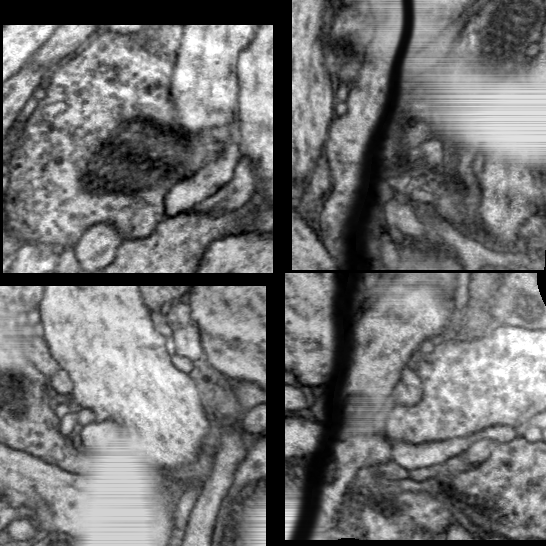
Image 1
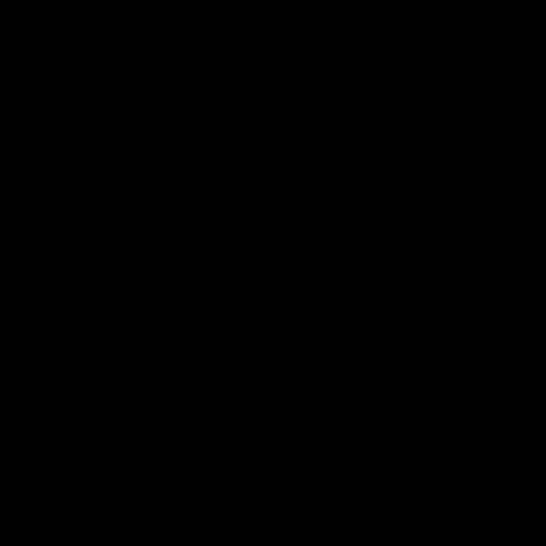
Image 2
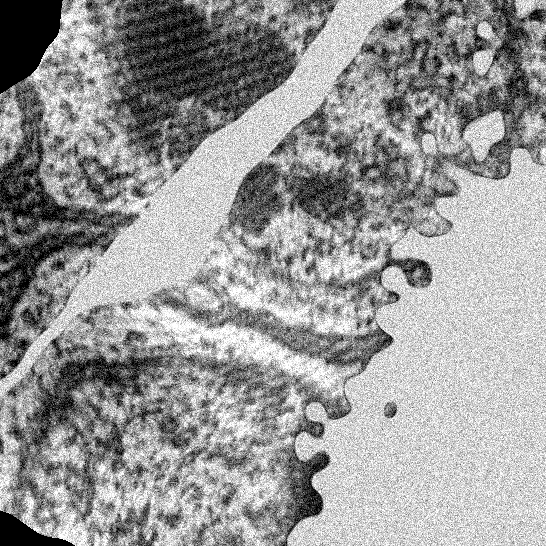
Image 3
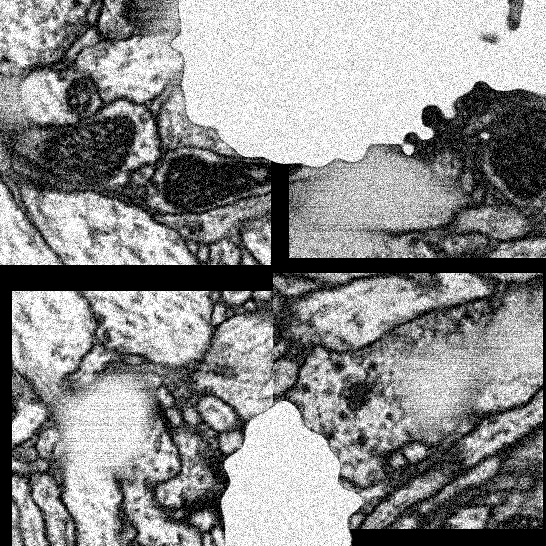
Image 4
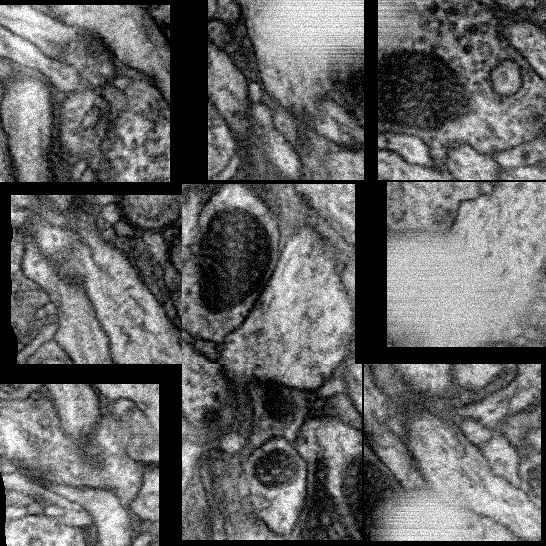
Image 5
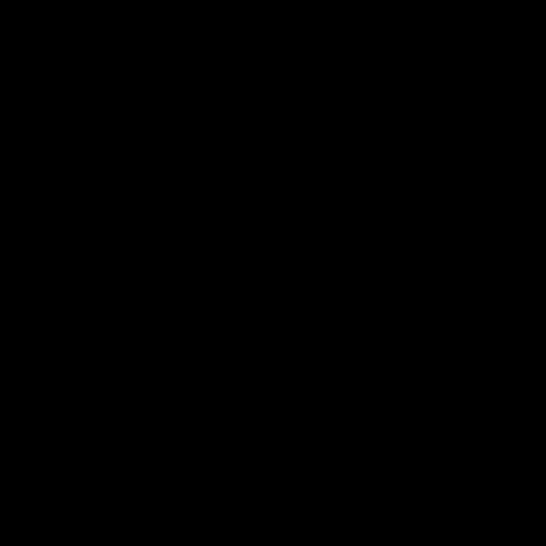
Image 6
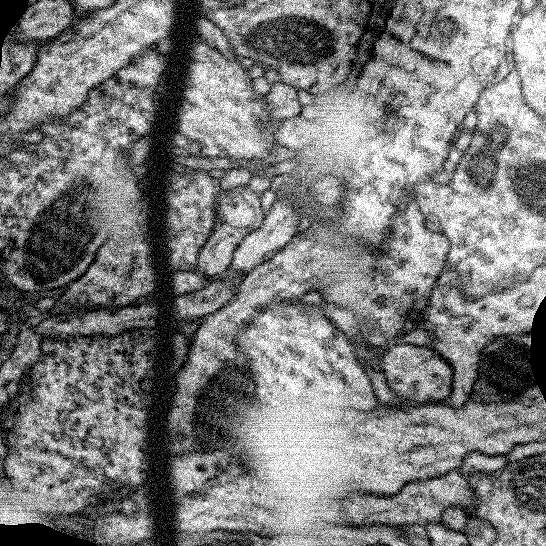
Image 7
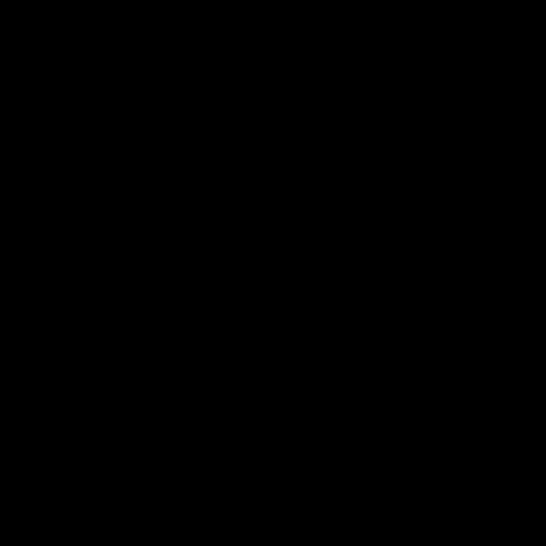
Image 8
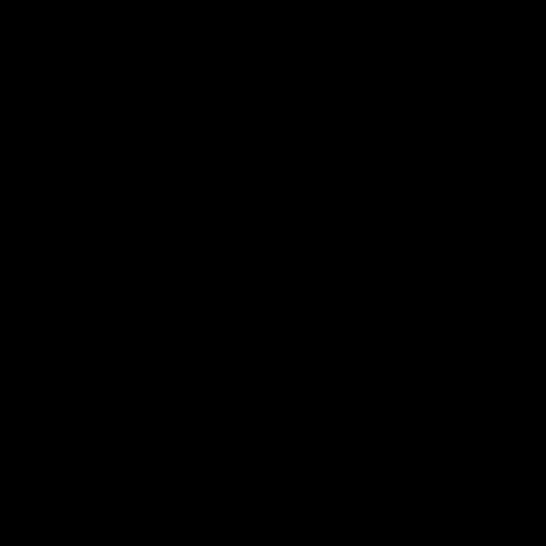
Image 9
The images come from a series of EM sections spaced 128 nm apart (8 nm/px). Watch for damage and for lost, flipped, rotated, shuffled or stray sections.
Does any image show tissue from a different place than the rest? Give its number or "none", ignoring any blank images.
3

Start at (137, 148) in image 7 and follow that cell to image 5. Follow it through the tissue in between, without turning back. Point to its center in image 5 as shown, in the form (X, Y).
(480, 174)

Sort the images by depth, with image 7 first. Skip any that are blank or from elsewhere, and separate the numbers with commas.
7, 5, 1, 4

